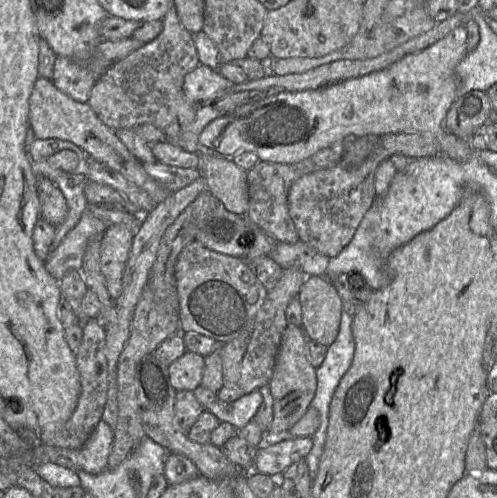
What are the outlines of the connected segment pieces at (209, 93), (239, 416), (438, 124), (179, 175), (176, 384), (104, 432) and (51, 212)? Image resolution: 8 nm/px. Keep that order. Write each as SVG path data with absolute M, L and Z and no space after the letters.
M199 64L185 76L183 91L191 102L201 104L220 95L232 85L238 84L231 83L218 70Z
M256 389L231 403L218 399L205 410L214 414L221 422L228 422L240 431L254 418L262 401L261 392Z
M460 25L429 47L421 51L408 54L385 69L374 71L369 74L350 78L347 80L330 83L317 89L307 89L296 92L281 92L265 99L239 105L235 107L234 110L230 113L211 121L200 133L199 144L200 146L211 149L217 155L222 155L230 158L241 151L251 151L254 152L261 161L272 163L296 163L312 156L317 151L330 146L334 142L341 140L344 140L346 142L349 138L360 137L368 134L381 136L383 134L398 132L424 132L431 133L438 141L440 154L448 156L459 162L465 162L475 151L471 146L470 139L461 139L455 134L449 132L444 126L444 121L452 103L456 98L458 98L459 83L456 74L456 66L468 53L469 50L467 48L467 29L465 25Z
M158 161L143 163L143 167L149 176L163 185L172 194L203 175L199 168L170 166Z
M187 350L168 366L171 385L176 391L194 391L201 385L204 367L205 357Z
M101 420L80 449L84 456L82 471L96 475L107 469L113 438L111 427Z
M36 176L36 187L40 201L40 217L57 227L68 214L68 205L62 191L45 176Z

